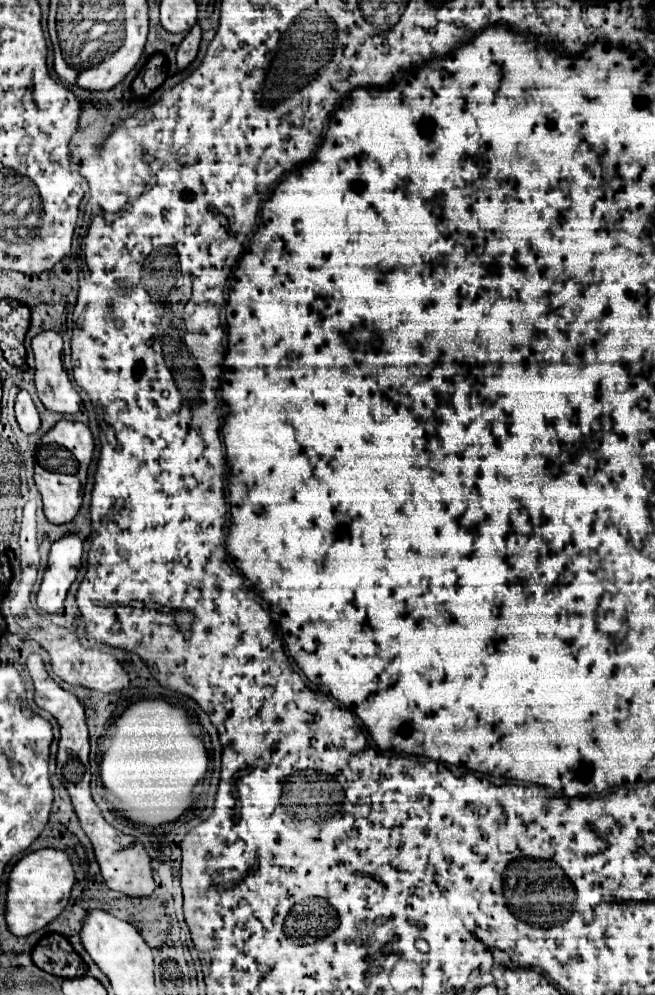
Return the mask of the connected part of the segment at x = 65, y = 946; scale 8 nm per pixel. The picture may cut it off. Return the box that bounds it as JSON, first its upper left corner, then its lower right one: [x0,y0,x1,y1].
[32,934,86,978]

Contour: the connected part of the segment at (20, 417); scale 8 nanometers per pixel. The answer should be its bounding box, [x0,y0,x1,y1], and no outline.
[14,390,40,434]

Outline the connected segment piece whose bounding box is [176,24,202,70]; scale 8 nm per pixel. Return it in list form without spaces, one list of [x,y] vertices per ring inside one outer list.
[[[200,24],[192,26],[192,30],[186,34],[186,38],[182,40],[180,48],[178,48],[178,54],[176,54],[176,62],[178,62],[178,68],[184,70],[198,54],[198,46],[200,46],[200,38],[202,38],[202,28]]]

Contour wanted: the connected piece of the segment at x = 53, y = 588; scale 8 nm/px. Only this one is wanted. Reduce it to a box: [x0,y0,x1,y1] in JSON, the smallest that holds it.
[36,534,82,614]

